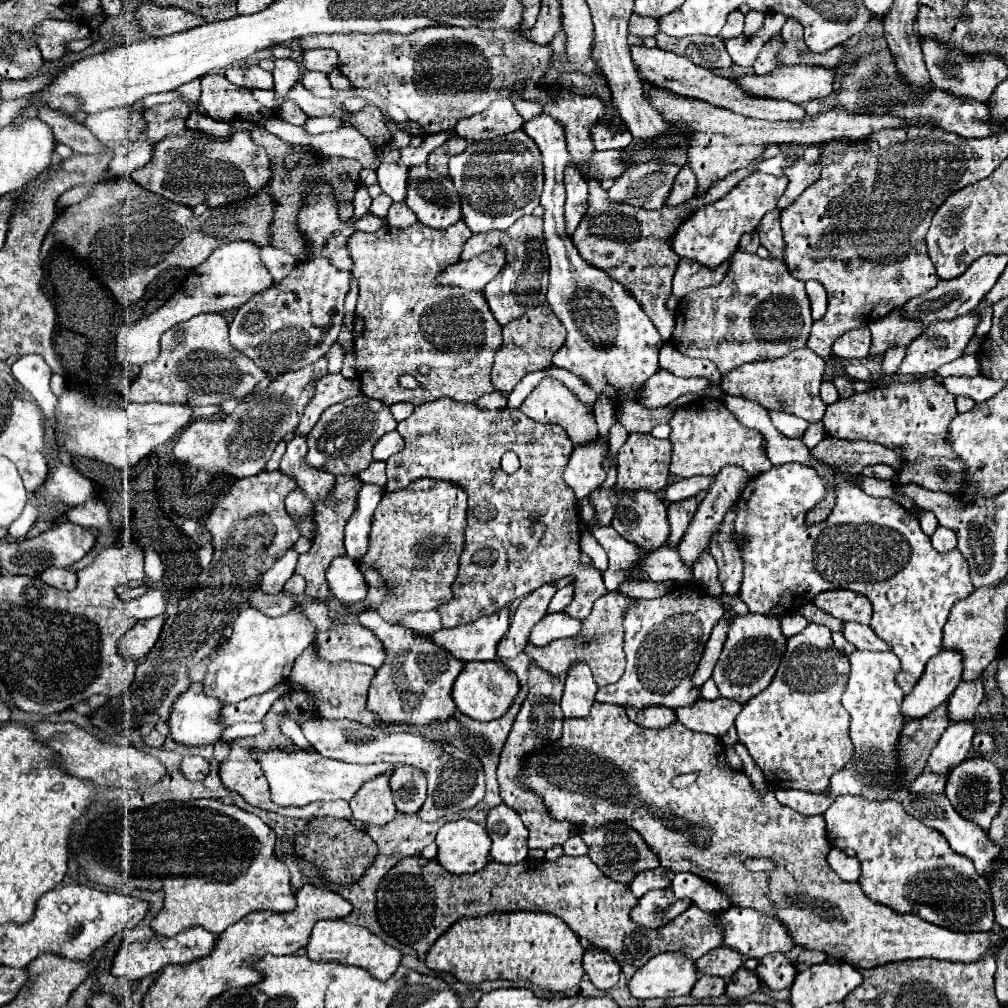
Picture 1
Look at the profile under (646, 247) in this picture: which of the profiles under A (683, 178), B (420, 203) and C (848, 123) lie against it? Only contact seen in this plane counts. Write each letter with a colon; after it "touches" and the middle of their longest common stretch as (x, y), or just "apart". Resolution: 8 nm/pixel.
A: touches (680, 204)
B: apart
C: touches (725, 177)

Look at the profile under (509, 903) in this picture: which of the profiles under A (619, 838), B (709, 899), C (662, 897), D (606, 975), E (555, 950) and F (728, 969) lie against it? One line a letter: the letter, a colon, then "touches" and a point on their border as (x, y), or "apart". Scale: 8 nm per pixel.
A: touches (604, 874)
B: touches (703, 910)
C: touches (653, 927)
D: touches (608, 953)
E: touches (506, 912)
F: touches (707, 952)

